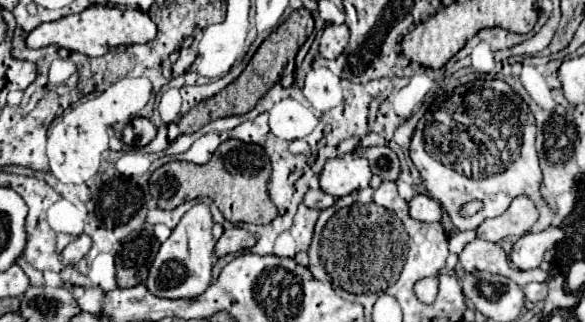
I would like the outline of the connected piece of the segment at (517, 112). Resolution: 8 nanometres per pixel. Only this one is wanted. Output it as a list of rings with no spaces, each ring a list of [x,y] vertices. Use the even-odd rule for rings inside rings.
[[[481,79],[455,87],[451,93],[437,97],[419,119],[409,147],[411,159],[419,169],[429,195],[441,203],[459,231],[477,229],[481,221],[501,215],[519,195],[529,197],[539,211],[539,219],[530,232],[537,233],[551,225],[555,213],[539,195],[541,167],[535,151],[533,121],[533,113],[525,101],[499,79]],[[493,119],[499,119],[501,123],[497,139],[485,133],[485,123]],[[451,155],[457,159],[455,163],[451,161]],[[469,201],[483,201],[483,209],[471,217],[461,217],[459,209]]]

